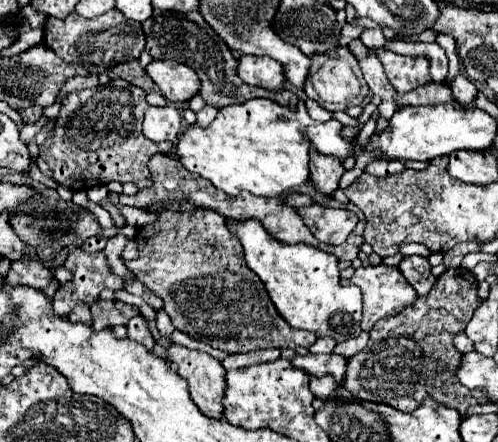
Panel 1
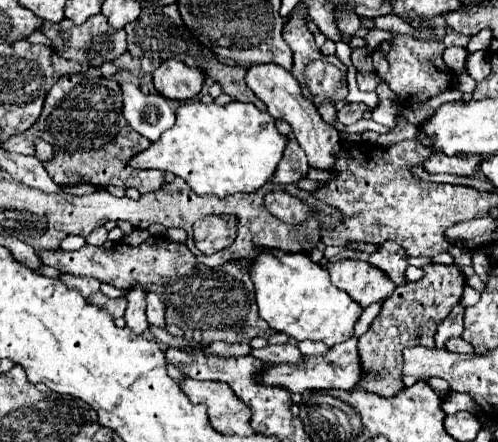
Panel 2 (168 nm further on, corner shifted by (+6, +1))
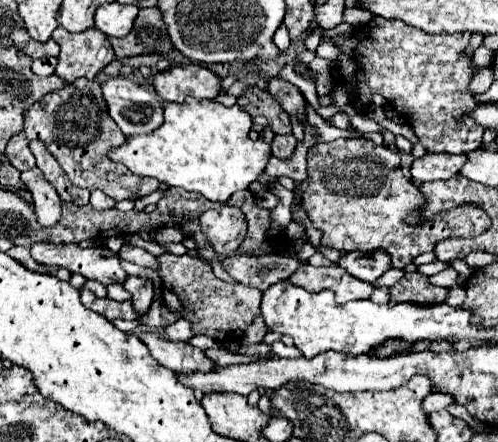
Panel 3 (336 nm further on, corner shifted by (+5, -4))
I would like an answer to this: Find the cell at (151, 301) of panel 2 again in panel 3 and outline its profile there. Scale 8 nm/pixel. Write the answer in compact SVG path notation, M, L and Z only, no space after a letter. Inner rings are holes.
M179 319L177 323L165 327L165 333L167 333L167 339L171 341L189 341L193 337L191 323L187 319Z

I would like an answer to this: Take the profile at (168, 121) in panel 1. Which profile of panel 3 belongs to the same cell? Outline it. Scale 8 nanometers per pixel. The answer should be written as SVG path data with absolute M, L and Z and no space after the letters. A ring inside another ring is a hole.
M109 77L101 83L107 111L123 135L151 133L163 123L163 99L127 77Z

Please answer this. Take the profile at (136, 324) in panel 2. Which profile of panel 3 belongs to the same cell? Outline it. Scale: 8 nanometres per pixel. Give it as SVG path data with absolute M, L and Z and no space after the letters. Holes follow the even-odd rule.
M127 275L127 279L123 281L123 287L127 291L131 291L133 295L133 307L135 311L139 311L139 315L147 313L151 301L153 301L153 281L141 275Z

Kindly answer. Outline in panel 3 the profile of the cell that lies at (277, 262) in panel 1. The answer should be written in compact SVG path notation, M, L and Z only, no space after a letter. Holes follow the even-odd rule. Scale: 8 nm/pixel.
M285 281L271 285L263 293L261 315L271 331L281 335L291 335L295 347L303 357L311 359L329 349L341 351L345 355L373 355L373 351L389 339L399 339L407 343L415 341L435 341L435 339L477 339L479 327L471 325L471 311L463 307L451 307L447 303L421 305L419 303L399 303L395 307L375 305L367 301L351 301L345 305L335 303L331 293L309 293L303 287L291 287ZM285 295L285 299L281 299Z

